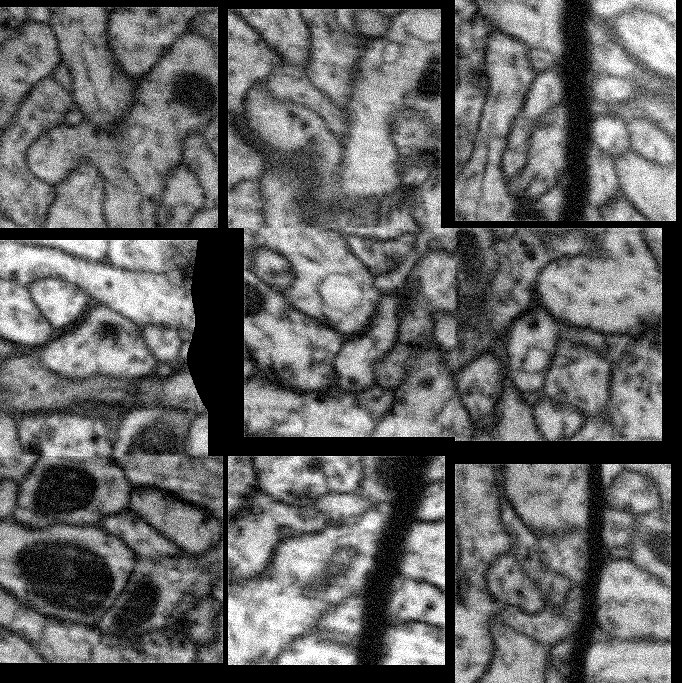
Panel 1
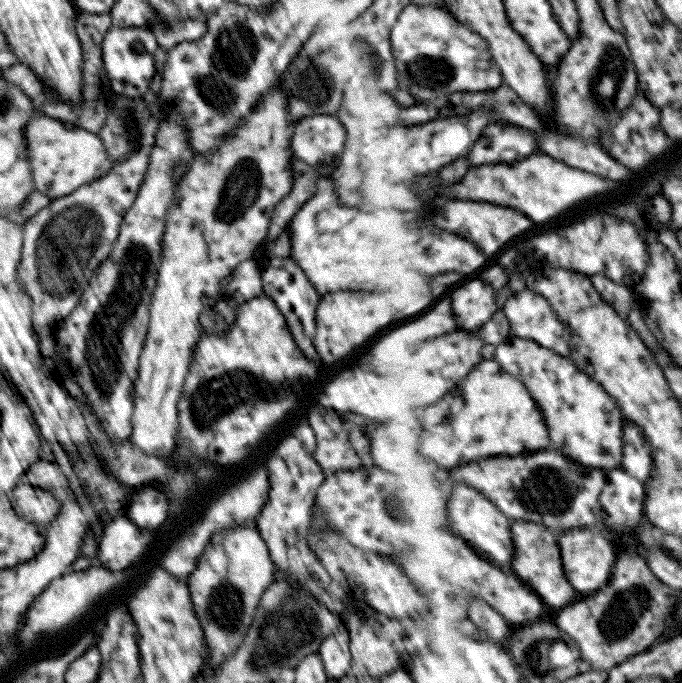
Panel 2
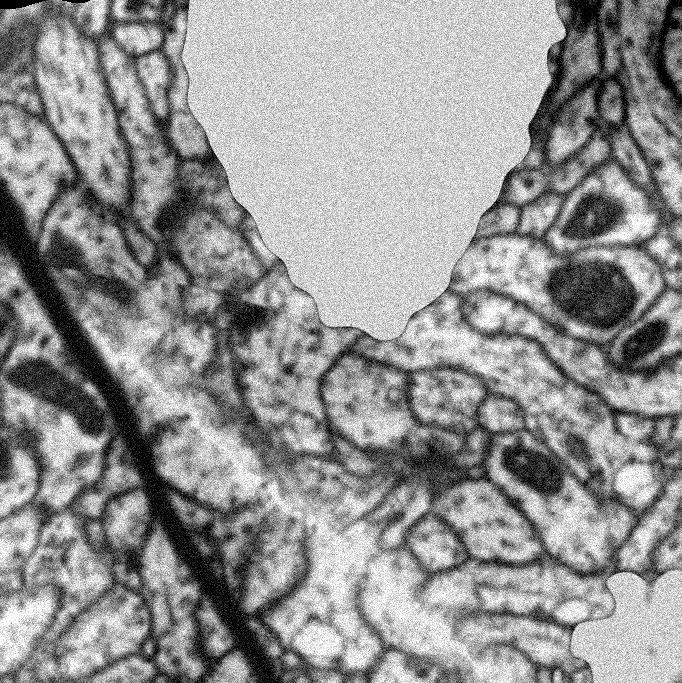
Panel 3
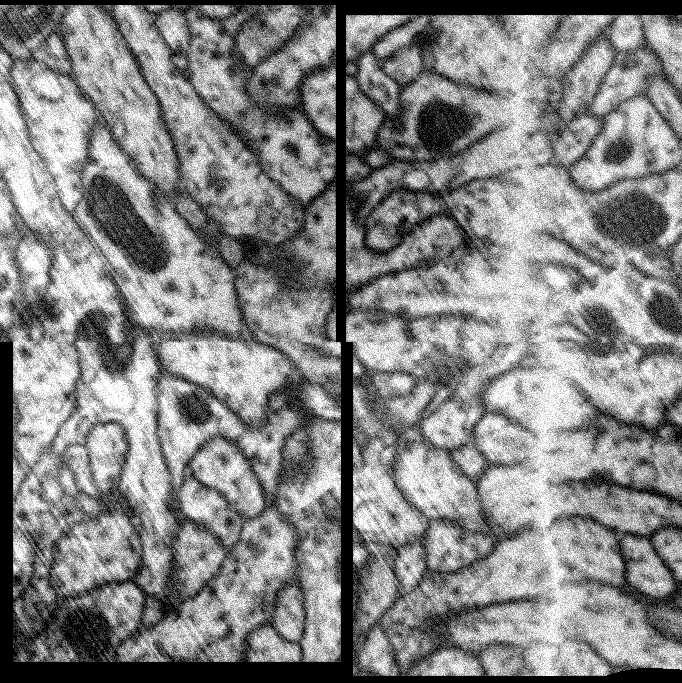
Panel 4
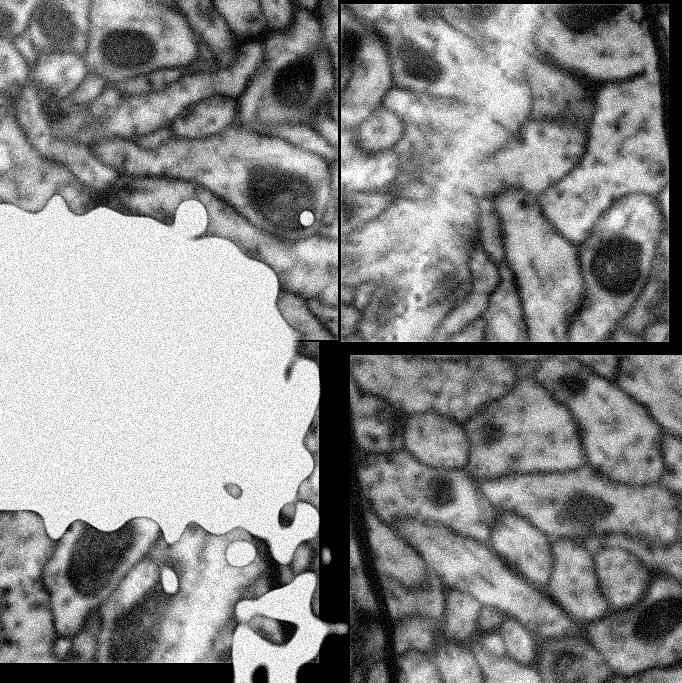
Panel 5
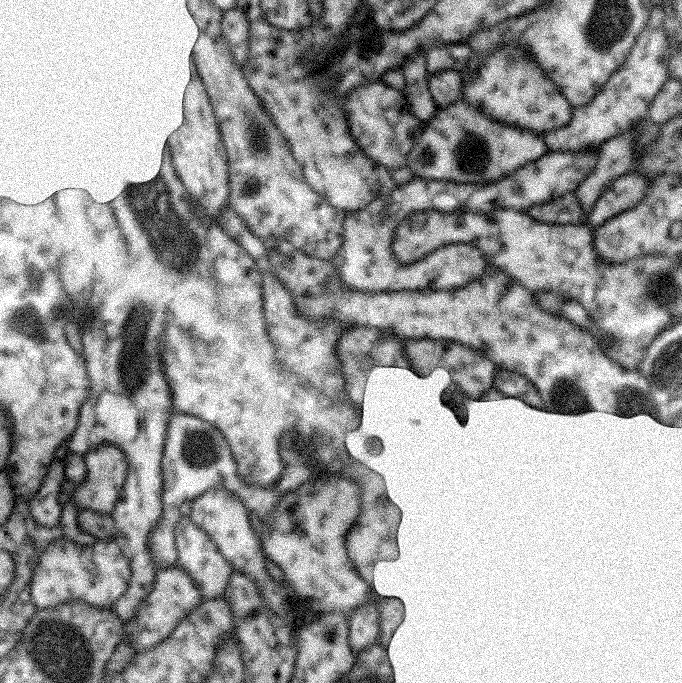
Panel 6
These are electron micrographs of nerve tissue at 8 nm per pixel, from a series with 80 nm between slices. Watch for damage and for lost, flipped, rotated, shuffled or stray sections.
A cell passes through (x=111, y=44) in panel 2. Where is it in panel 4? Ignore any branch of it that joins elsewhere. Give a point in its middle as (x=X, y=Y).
(x=174, y=27)

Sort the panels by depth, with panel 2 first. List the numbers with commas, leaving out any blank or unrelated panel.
2, 5, 1, 3, 4, 6

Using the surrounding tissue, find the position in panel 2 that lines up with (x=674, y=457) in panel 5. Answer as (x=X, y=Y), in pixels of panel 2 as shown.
(x=630, y=432)

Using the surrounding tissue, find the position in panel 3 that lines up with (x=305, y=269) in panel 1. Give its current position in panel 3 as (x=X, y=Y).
(x=606, y=454)

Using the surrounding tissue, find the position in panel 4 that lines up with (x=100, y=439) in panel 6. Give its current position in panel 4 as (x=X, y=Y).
(x=94, y=415)

